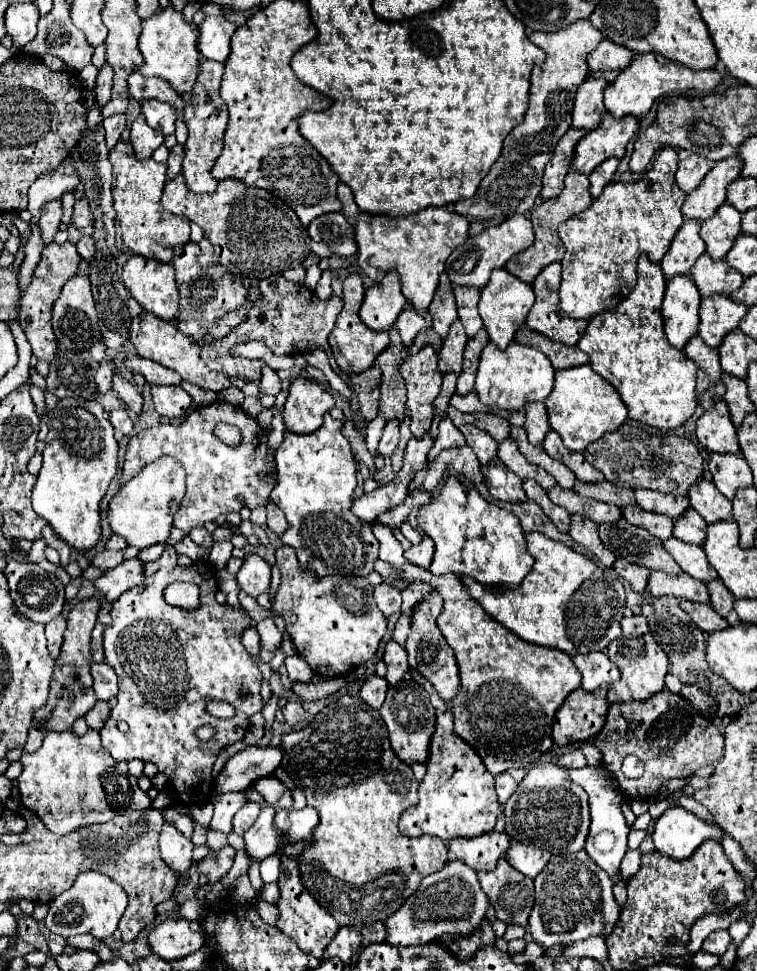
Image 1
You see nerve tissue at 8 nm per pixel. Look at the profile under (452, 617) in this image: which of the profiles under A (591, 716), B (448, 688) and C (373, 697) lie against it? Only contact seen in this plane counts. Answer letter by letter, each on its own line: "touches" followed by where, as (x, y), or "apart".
A: touches (556, 712)
B: touches (447, 643)
C: apart

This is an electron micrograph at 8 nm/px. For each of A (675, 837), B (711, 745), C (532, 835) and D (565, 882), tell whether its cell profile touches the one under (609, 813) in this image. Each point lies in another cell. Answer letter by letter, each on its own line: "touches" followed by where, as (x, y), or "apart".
A: apart
B: touches (615, 778)
C: touches (588, 804)
D: touches (595, 863)

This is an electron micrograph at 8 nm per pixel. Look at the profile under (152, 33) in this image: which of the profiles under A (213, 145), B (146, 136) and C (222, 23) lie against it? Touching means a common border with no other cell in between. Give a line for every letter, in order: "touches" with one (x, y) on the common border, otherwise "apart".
A: touches (196, 77)
B: apart
C: touches (196, 43)

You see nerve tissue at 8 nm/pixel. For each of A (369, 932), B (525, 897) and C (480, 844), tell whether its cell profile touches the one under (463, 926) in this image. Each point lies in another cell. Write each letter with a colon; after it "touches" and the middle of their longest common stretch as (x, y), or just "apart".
A: touches (384, 931)
B: touches (483, 889)
C: touches (463, 863)

